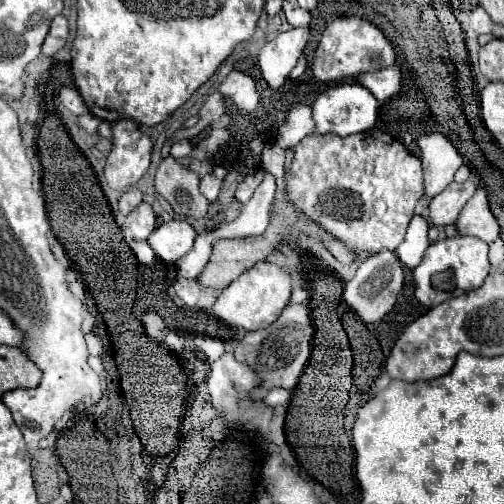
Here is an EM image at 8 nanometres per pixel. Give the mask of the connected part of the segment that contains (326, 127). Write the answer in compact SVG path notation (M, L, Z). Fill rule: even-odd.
M338 84L334 88L324 90L312 104L312 118L316 122L314 136L316 134L338 134L338 136L350 136L350 134L360 134L368 132L376 124L376 114L378 114L378 100L372 96L368 88L362 84Z

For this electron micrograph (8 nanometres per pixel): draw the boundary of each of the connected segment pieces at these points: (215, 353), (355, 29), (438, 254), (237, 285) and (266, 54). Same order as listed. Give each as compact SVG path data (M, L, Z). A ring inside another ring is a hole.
M202 336L199 342L201 343L197 344L198 348L206 355L207 360L210 360L210 362L214 362L216 358L220 358L226 352L225 343L220 339Z
M340 16L334 18L326 30L322 32L320 44L316 48L316 56L312 62L314 78L326 82L342 82L342 80L356 80L360 74L378 72L388 68L396 62L396 50L392 48L390 40L384 32L374 26L372 22L356 16Z
M454 236L454 238L444 238L428 246L422 262L414 268L414 286L416 286L416 298L422 306L432 308L436 304L442 304L454 296L460 296L468 290L480 288L490 274L490 262L488 262L488 244L472 238L472 236ZM440 272L452 272L454 274L454 290L440 290L432 286L432 276Z
M258 262L254 264L254 268L242 272L238 280L230 282L230 286L222 290L212 310L220 320L224 320L230 326L238 326L244 330L260 330L270 326L280 316L282 308L290 300L290 292L292 292L292 280L286 270L282 270L272 262Z
M292 28L288 32L278 34L274 40L270 40L258 54L258 66L262 70L262 76L272 82L274 74L290 74L292 68L296 66L298 58L302 56L306 42L308 42L308 28Z

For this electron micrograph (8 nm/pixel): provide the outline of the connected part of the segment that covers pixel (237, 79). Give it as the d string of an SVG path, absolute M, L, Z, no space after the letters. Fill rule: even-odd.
M232 70L224 78L224 82L218 86L218 92L224 98L230 98L234 102L234 106L246 114L256 110L258 100L260 100L256 86L254 86L254 80L248 74L238 72L238 70Z

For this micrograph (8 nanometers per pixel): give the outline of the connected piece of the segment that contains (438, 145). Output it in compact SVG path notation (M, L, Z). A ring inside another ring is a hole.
M442 134L420 136L418 146L422 150L424 196L432 198L454 180L456 170L462 166L462 156Z

